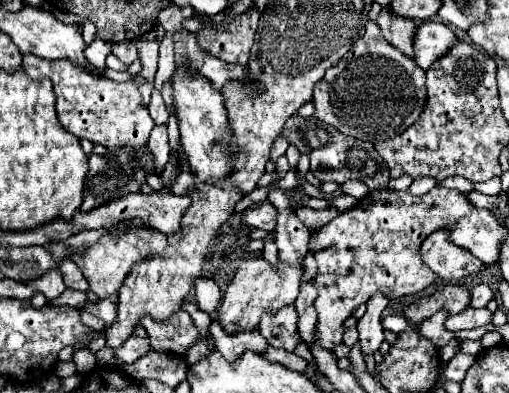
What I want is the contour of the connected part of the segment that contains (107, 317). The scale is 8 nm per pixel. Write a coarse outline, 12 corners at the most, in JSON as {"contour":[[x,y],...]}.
{"contour":[[99,299],[85,307],[103,323],[115,323],[115,299]]}

